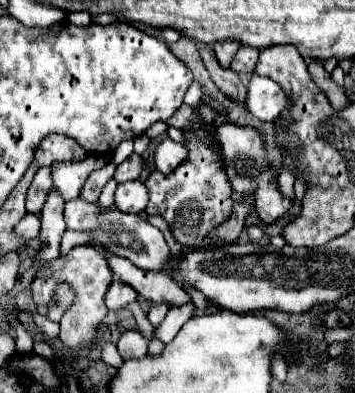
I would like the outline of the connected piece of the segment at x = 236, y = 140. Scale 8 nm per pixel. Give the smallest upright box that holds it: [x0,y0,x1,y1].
[215,122,291,224]

